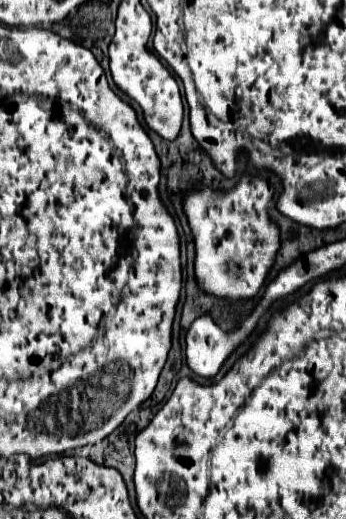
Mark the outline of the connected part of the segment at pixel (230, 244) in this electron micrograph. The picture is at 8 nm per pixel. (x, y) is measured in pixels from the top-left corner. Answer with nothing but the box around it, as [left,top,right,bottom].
[184,175,280,301]

